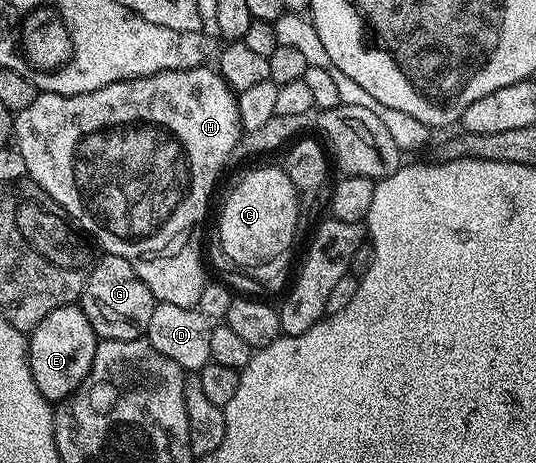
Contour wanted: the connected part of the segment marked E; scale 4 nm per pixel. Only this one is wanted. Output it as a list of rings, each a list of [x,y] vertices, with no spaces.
[[[74,303],[51,311],[51,315],[47,315],[47,319],[43,319],[43,323],[36,325],[28,334],[27,340],[31,379],[35,387],[39,387],[51,403],[60,403],[77,390],[87,371],[91,371],[91,359],[95,359],[99,338],[80,304]]]

